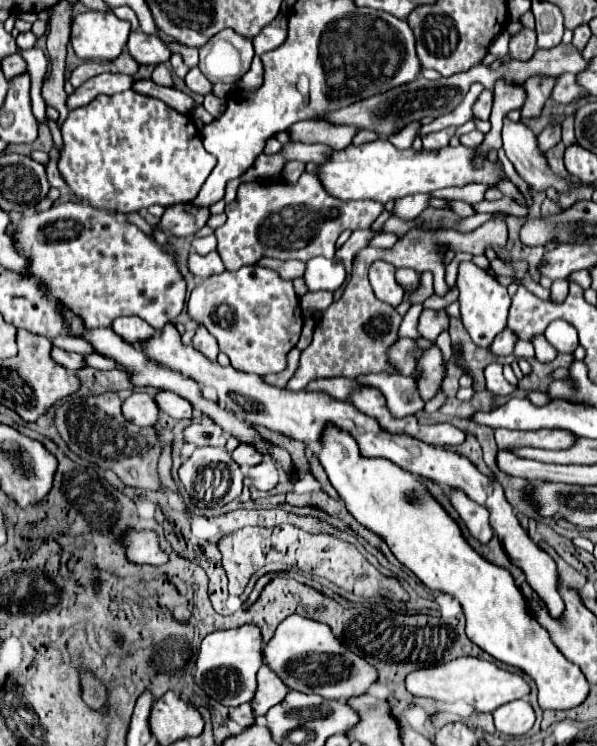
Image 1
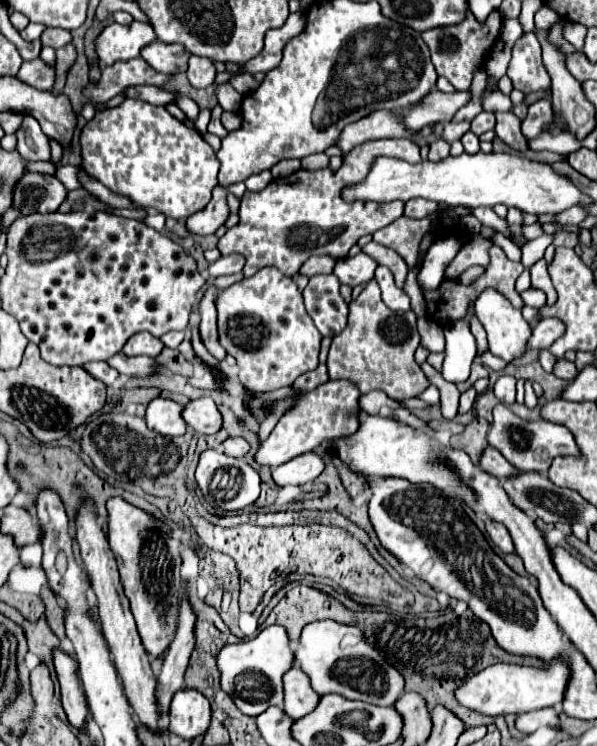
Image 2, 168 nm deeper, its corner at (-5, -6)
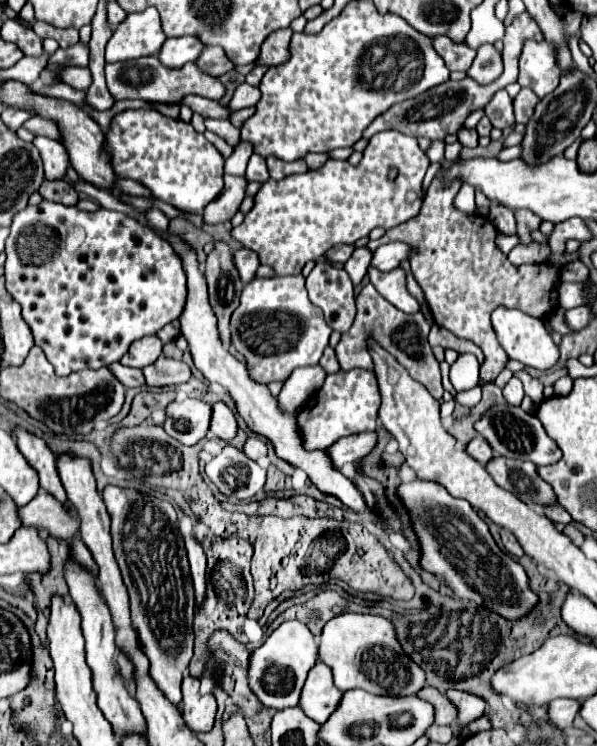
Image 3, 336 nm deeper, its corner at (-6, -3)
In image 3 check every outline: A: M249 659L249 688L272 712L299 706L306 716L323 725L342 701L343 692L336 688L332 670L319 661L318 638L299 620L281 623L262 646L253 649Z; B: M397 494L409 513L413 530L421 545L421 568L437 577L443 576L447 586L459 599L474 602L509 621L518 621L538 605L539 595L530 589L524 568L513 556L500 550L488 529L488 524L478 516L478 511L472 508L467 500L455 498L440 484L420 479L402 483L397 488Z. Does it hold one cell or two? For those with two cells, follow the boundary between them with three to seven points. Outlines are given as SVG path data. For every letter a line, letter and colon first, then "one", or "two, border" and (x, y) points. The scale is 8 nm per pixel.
A: two, border (319, 661), (306, 674), (300, 692), (299, 705)
B: one

